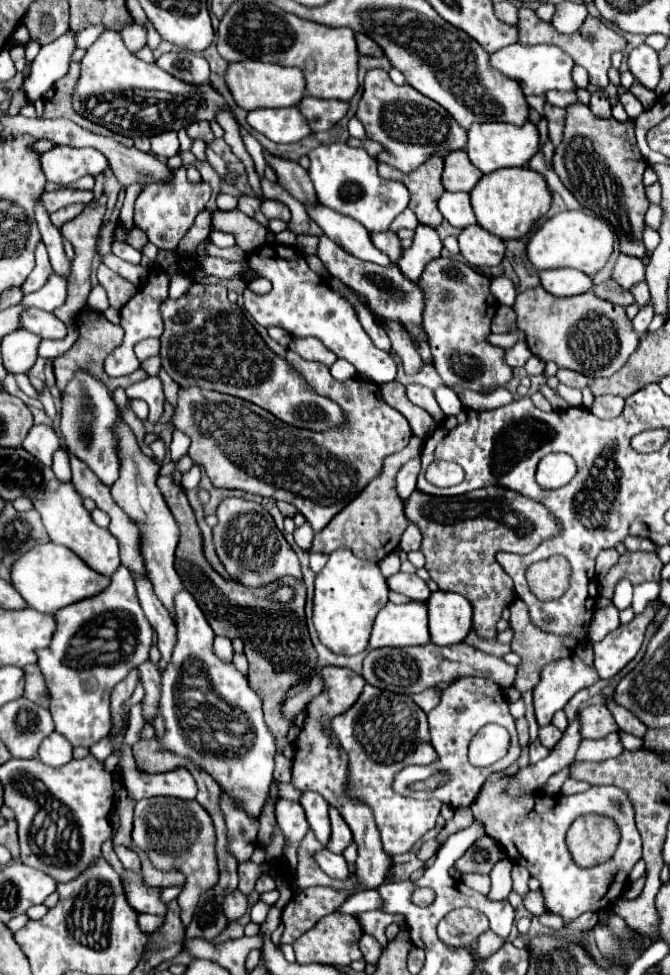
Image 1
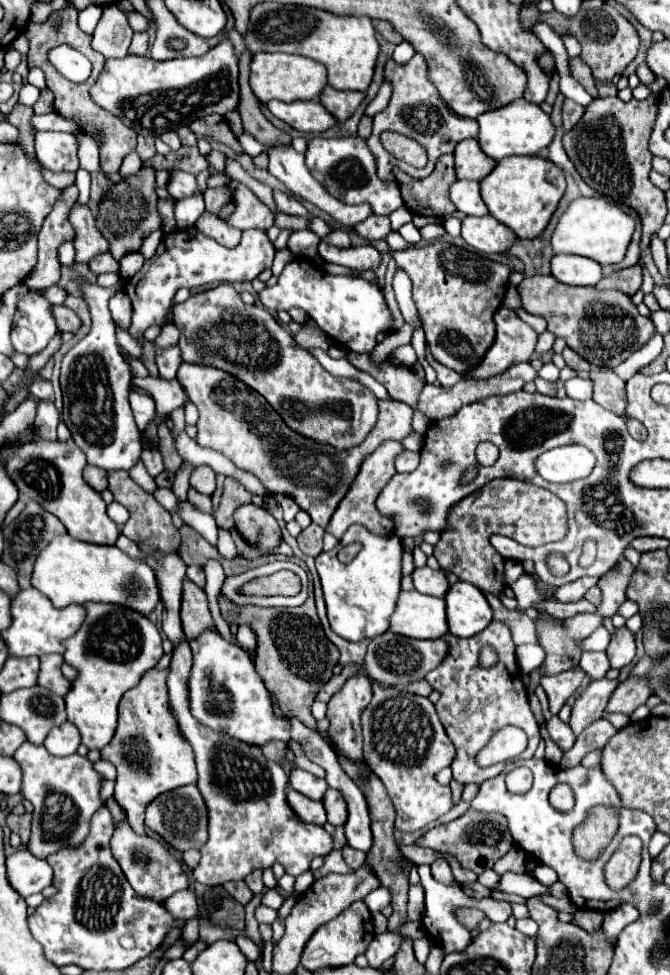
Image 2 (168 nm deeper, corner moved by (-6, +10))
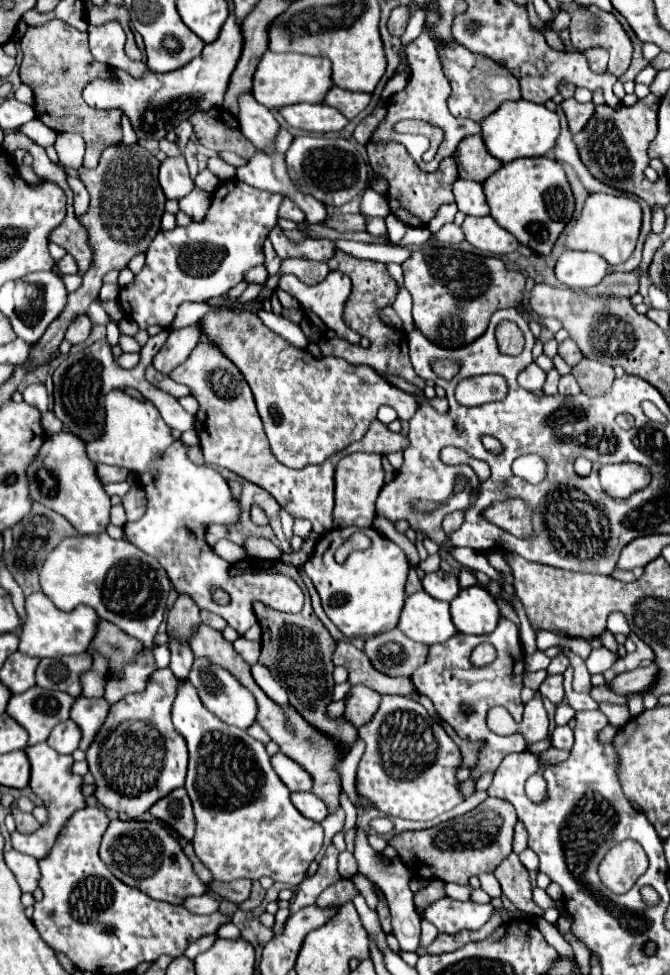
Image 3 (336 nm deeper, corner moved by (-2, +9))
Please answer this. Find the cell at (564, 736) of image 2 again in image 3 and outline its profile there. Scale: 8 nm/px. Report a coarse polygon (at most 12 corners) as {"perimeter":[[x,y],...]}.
{"perimeter":[[568,725],[552,731],[552,747],[570,751],[574,733]]}

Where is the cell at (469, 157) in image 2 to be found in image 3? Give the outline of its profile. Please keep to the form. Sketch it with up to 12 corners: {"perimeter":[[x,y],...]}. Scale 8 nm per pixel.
{"perimeter":[[480,135],[466,137],[454,159],[460,177],[486,181],[502,163]]}

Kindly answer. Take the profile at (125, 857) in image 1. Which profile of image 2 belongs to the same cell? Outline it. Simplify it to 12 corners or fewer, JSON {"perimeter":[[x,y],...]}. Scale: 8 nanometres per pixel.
{"perimeter":[[168,670],[118,706],[102,758],[132,830],[144,804],[196,784],[192,746],[168,708]]}

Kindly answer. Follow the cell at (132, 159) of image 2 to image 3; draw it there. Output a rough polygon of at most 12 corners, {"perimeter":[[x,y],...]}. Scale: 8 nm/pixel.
{"perimeter":[[121,117],[123,142],[126,145],[136,143],[136,133],[128,118]]}

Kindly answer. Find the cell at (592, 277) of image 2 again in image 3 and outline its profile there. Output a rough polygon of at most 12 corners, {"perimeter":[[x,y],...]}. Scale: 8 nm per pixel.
{"perimeter":[[564,251],[556,277],[572,289],[598,285],[610,265],[596,253]]}

